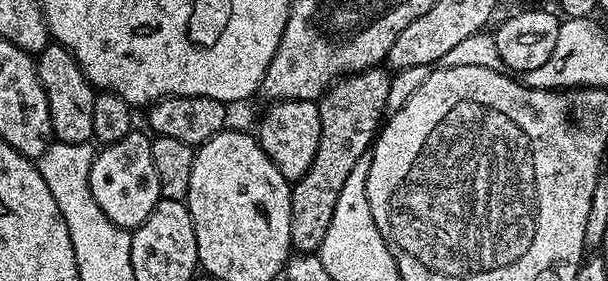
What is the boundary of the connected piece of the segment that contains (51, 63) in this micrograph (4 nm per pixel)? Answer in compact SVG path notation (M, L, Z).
M49 42L35 57L34 65L48 103L52 136L62 144L89 143L93 139L93 111L97 93L84 77L84 72L76 65L76 60L62 45Z

